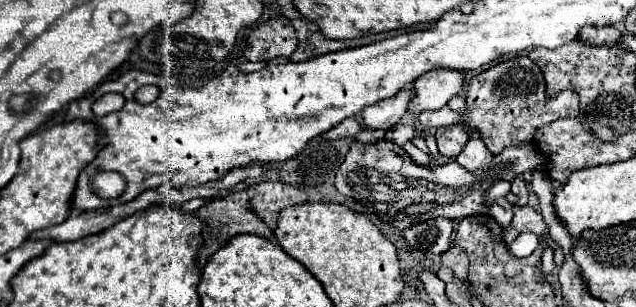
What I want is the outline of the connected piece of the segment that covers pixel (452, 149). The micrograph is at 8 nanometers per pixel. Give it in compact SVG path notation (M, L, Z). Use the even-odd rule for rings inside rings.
M454 125L454 127L442 127L436 131L436 143L438 143L438 151L444 157L456 157L464 145L468 141L468 133L464 131L464 127Z

